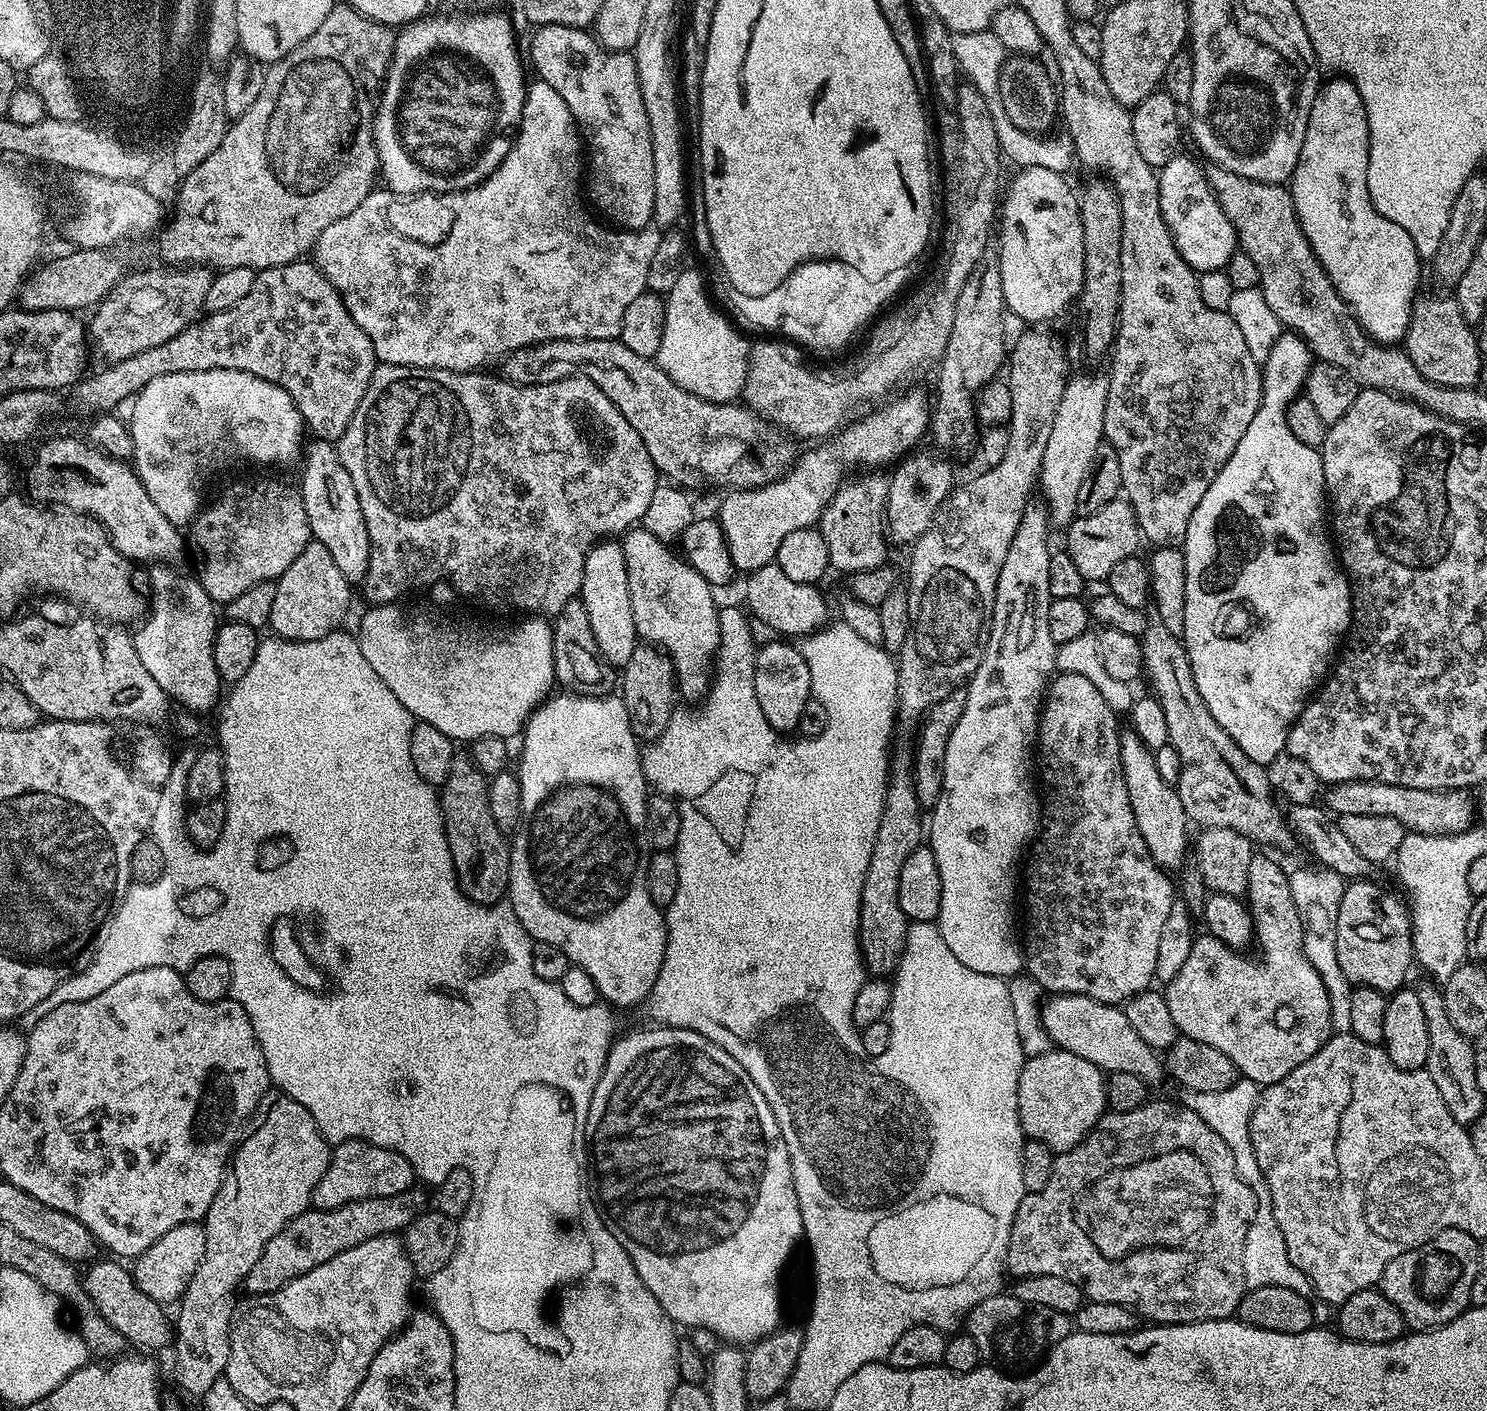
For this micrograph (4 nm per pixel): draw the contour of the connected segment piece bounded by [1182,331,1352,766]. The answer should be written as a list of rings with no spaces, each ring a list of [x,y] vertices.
[[[1285,331],[1274,342],[1274,350],[1270,350],[1268,357],[1262,361],[1262,395],[1258,410],[1250,421],[1250,426],[1246,426],[1242,442],[1234,446],[1234,454],[1230,454],[1226,466],[1222,466],[1214,482],[1210,482],[1210,490],[1202,494],[1202,502],[1198,502],[1198,510],[1194,510],[1190,518],[1182,545],[1186,558],[1186,626],[1182,639],[1188,651],[1190,666],[1194,670],[1198,694],[1202,694],[1202,702],[1206,702],[1210,714],[1214,714],[1218,726],[1222,726],[1222,730],[1226,730],[1226,734],[1230,734],[1230,738],[1238,742],[1242,754],[1265,766],[1274,762],[1274,758],[1278,758],[1287,749],[1288,729],[1296,723],[1313,693],[1325,683],[1334,664],[1332,655],[1339,644],[1341,647],[1346,633],[1352,627],[1352,585],[1348,583],[1348,577],[1338,563],[1338,552],[1326,527],[1326,489],[1322,458],[1317,449],[1306,446],[1306,442],[1298,442],[1298,438],[1294,438],[1290,431],[1290,426],[1286,426],[1286,410],[1290,402],[1301,395],[1304,380],[1313,363],[1314,357],[1308,349],[1308,343],[1296,333]]]

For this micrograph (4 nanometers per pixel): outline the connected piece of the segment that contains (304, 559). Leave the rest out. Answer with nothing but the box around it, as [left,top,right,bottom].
[268,540,353,640]

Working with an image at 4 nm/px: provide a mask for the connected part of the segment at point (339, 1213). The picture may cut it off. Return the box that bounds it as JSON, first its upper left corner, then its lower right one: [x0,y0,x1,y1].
[242,1190,425,1296]

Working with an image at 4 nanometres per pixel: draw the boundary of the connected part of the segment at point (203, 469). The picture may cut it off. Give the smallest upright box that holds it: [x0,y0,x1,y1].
[130,369,306,526]

